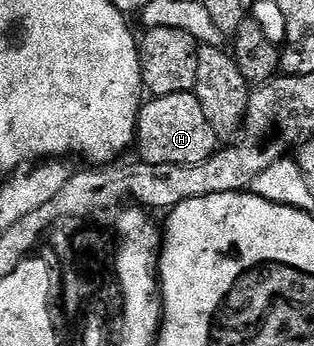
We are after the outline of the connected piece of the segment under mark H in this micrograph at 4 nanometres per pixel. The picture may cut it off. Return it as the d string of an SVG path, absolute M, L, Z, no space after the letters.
M174 93L161 95L147 100L140 108L140 115L136 118L135 150L140 150L139 162L150 165L198 165L216 154L218 138L214 129L206 119L205 110L195 93Z

